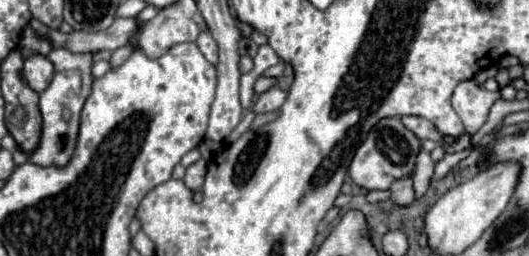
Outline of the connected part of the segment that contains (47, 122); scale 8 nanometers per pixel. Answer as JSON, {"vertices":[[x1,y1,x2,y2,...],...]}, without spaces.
{"vertices":[[52,49,48,59,56,67,56,75,52,83,48,85,46,91,40,93,40,113,42,113,42,133,40,133,40,143,30,153,30,161,34,165,42,167,64,167,70,163,76,141,78,141,78,131,80,131,80,111,84,107,84,101,88,99,88,93,92,91,92,53,70,53,68,49]]}

